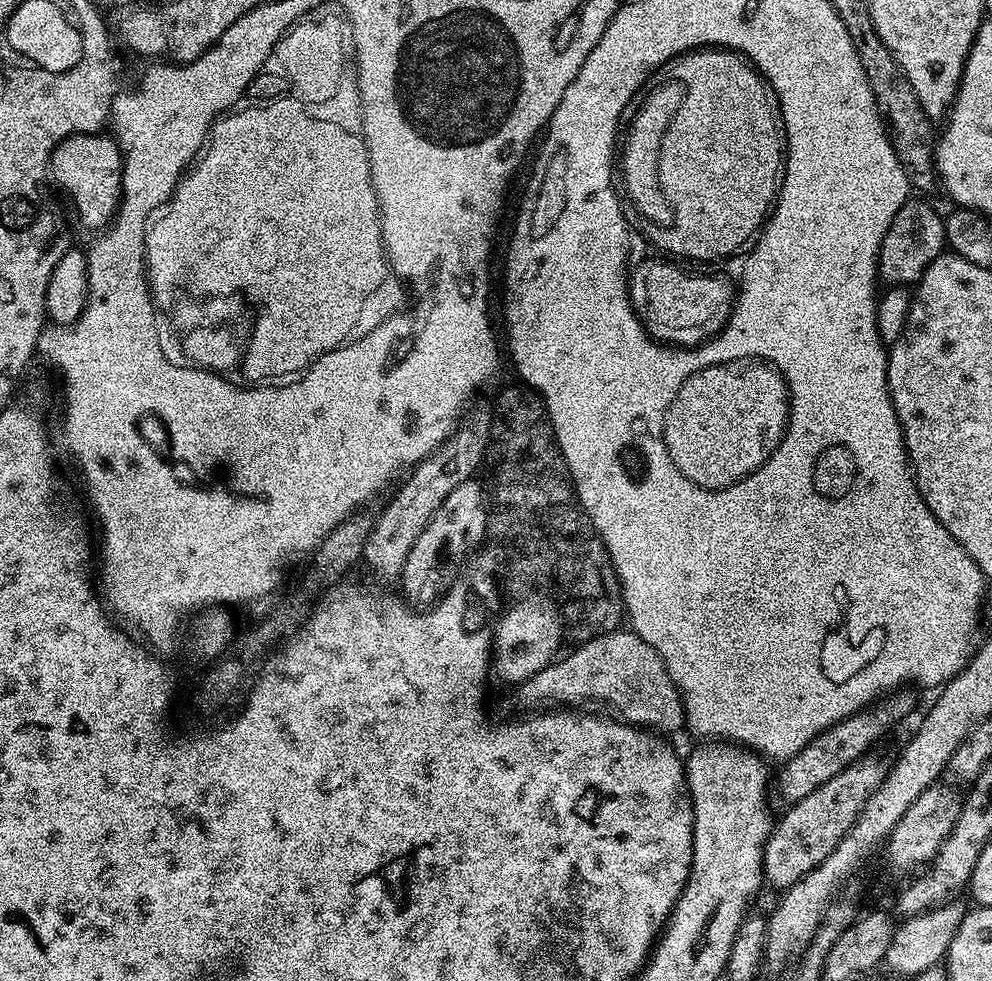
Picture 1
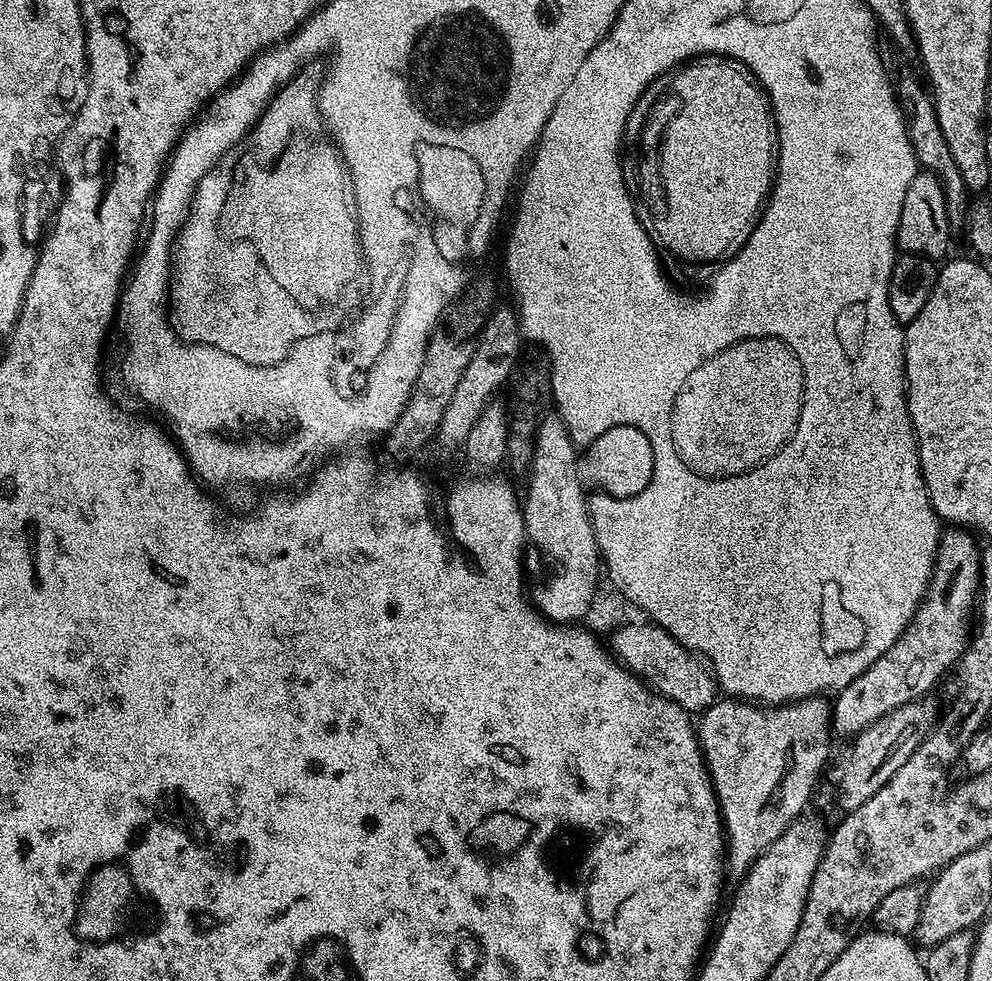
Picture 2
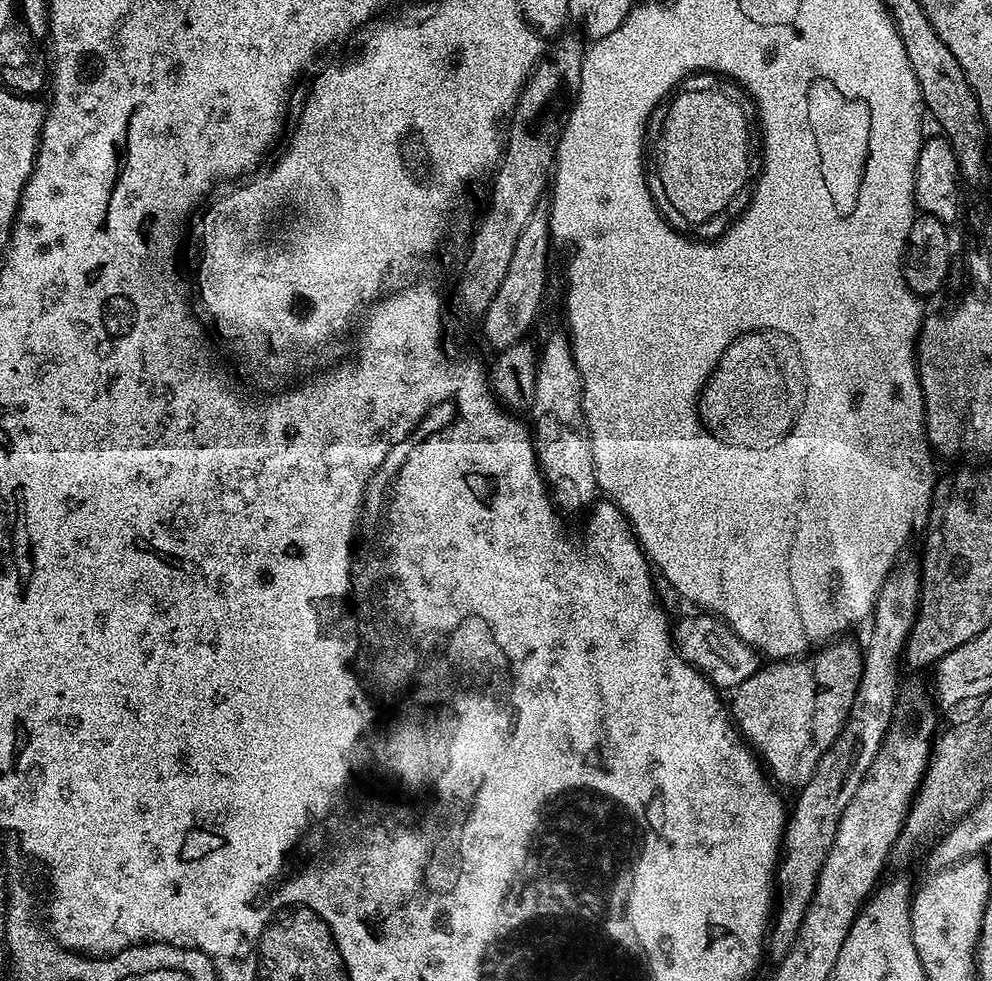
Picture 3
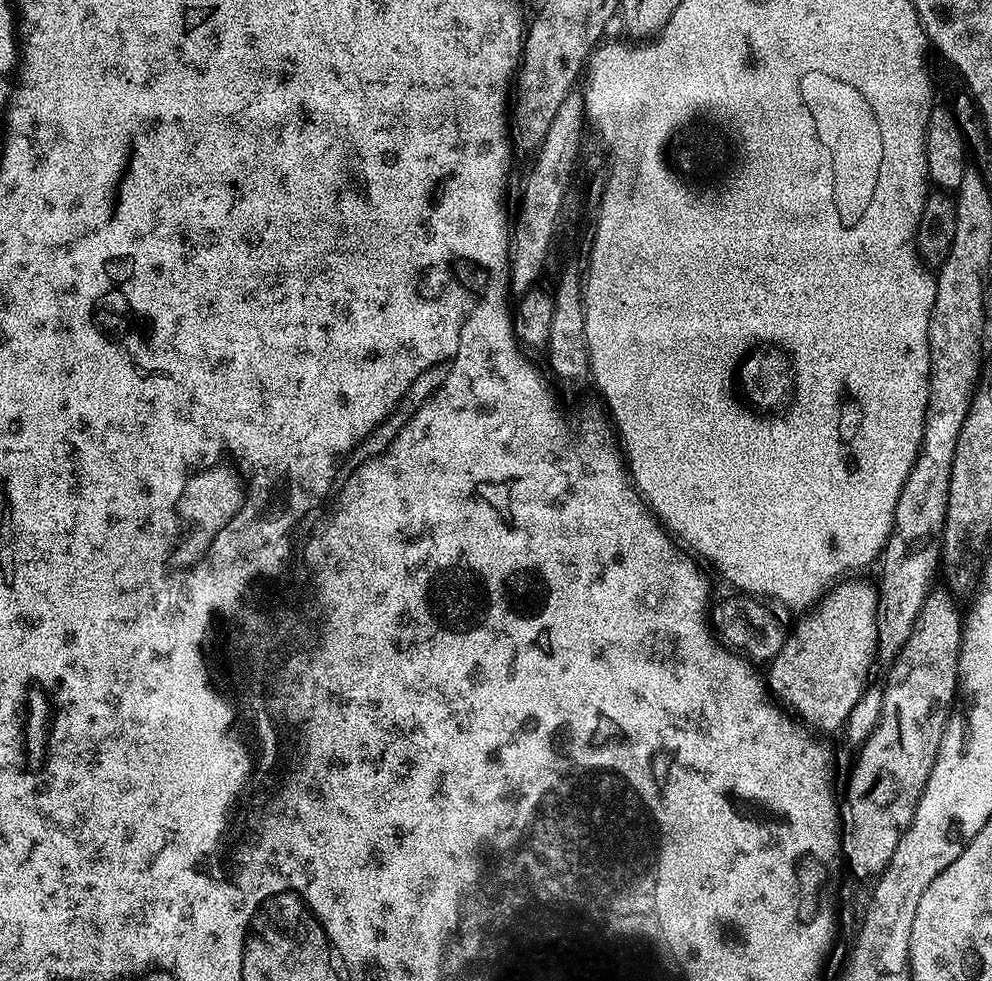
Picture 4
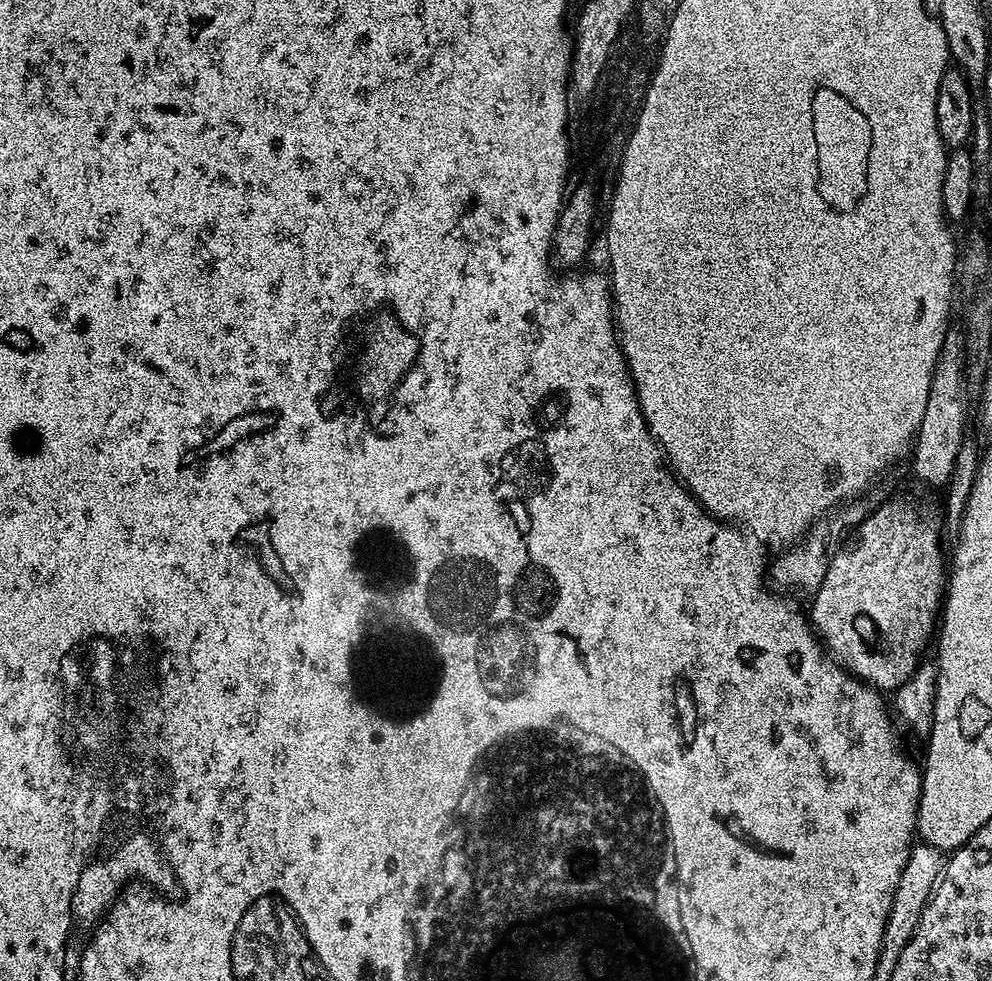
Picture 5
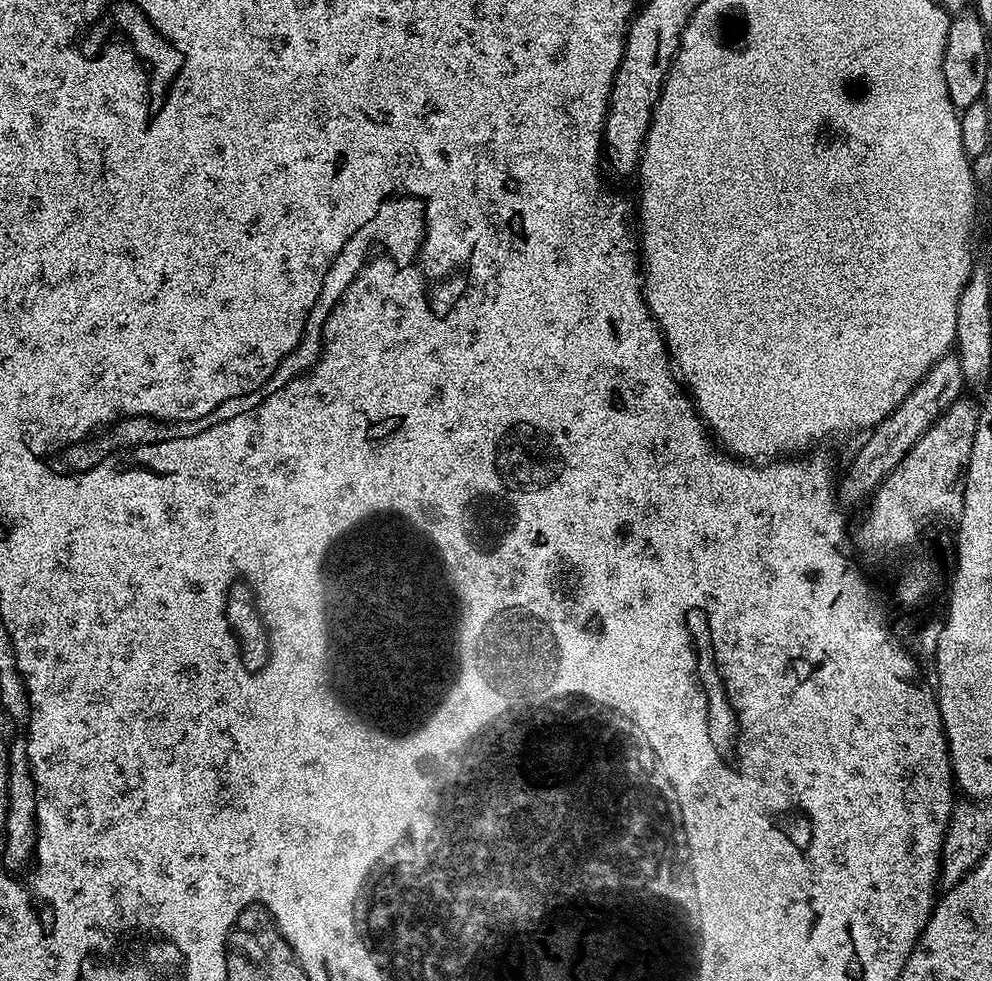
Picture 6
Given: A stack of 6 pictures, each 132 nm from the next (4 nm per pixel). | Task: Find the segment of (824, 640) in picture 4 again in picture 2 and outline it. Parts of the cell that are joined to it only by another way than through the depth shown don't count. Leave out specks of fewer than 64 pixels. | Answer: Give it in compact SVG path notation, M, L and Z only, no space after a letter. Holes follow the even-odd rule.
M823 695L807 696L805 700L794 700L783 706L761 706L735 698L720 698L699 717L700 750L712 778L716 801L720 803L720 819L724 821L726 833L726 868L731 875L733 872L737 878L743 877L754 861L794 821L801 819L800 810L811 798L816 783L822 780L822 773L829 763L828 747L834 741L832 704L824 700L827 699Z

